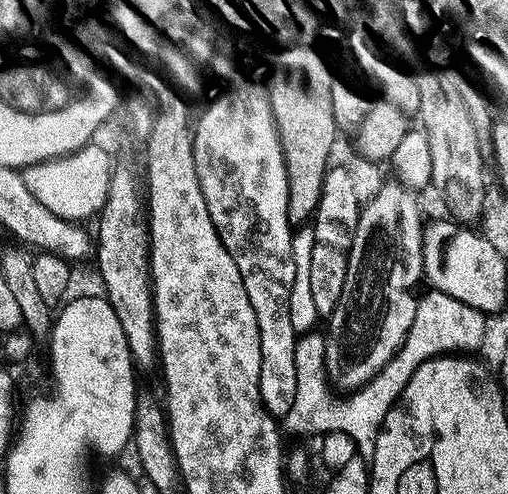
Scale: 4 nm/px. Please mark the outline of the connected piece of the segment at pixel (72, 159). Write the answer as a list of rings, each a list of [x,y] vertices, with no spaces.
[[[91,143],[79,153],[73,153],[55,161],[46,161],[43,165],[34,165],[26,173],[29,178],[34,177],[32,178],[34,195],[48,211],[65,218],[67,216],[66,208],[69,205],[86,205],[87,215],[94,219],[107,208],[107,201],[110,198],[112,186],[110,165],[112,169],[111,154],[109,157],[98,146],[98,143]]]

